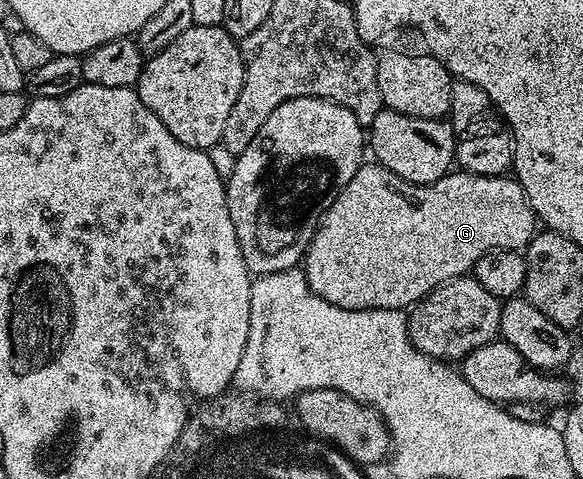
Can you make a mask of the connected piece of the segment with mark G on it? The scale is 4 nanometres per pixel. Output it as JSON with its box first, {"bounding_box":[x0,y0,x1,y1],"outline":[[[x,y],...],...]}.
{"bounding_box":[302,161,537,311],"outline":[[[368,161],[360,166],[358,173],[354,173],[352,180],[342,188],[338,197],[330,205],[330,209],[316,224],[316,232],[302,260],[302,270],[313,293],[330,301],[330,305],[338,305],[342,309],[350,309],[351,311],[373,311],[374,309],[404,311],[426,298],[435,287],[441,287],[443,283],[449,283],[452,279],[467,276],[486,253],[491,251],[523,252],[537,231],[536,215],[532,211],[532,206],[528,204],[528,198],[522,185],[516,182],[515,178],[503,175],[469,175],[467,171],[456,169],[443,175],[438,181],[421,185],[408,183],[405,179],[400,179],[394,173],[390,173],[390,169],[381,167],[375,161]]]}

